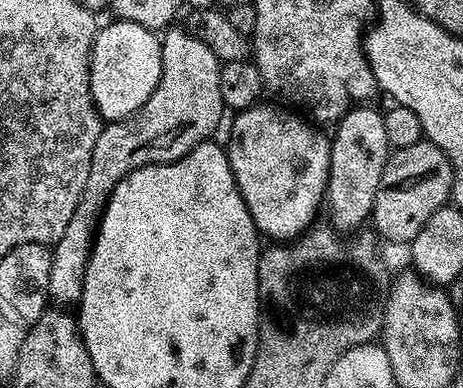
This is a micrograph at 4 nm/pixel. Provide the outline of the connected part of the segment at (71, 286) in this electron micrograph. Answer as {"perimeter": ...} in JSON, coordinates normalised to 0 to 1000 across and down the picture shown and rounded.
{"perimeter":[[[402,72],[352,80],[350,196],[333,237],[279,304],[242,309],[218,332],[212,371],[203,371],[194,454],[164,528],[143,598],[110,637],[108,742],[104,765],[123,791],[147,794],[171,781],[181,729],[181,691],[199,652],[212,554],[261,459],[322,423],[384,412],[428,369],[456,358],[471,309],[488,289],[479,237],[471,237],[477,157]]]}

